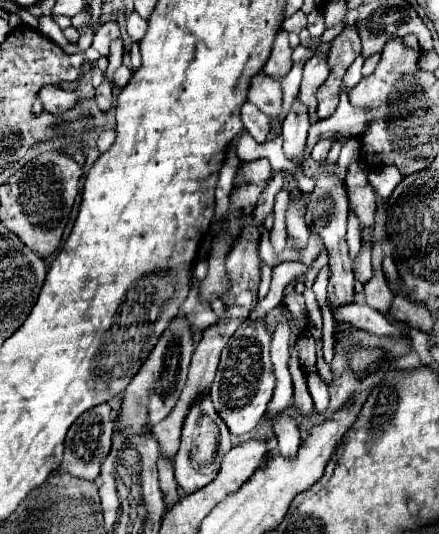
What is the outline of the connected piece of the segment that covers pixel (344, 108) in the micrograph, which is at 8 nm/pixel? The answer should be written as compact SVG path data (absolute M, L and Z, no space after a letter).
M341 94L341 102L335 110L335 114L331 114L329 118L321 120L319 124L309 128L309 138L307 138L307 152L311 152L311 148L317 144L317 140L321 138L333 138L335 134L353 134L353 136L361 136L365 134L369 128L367 122L367 110L365 108L357 108L349 102L347 94Z

